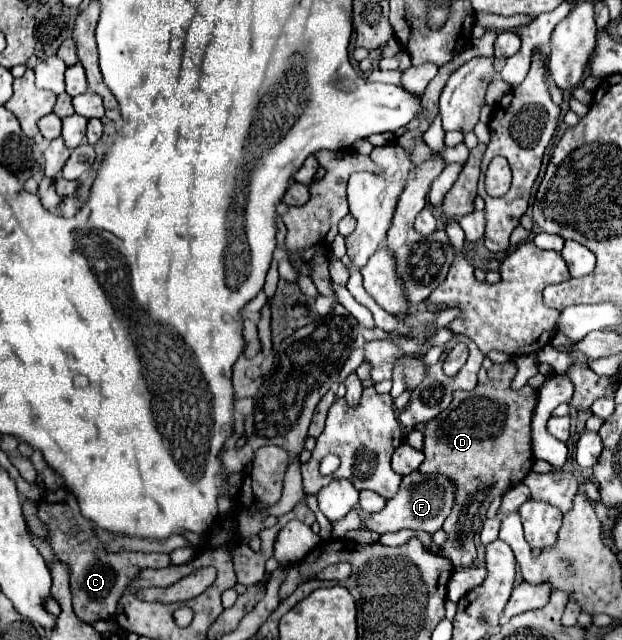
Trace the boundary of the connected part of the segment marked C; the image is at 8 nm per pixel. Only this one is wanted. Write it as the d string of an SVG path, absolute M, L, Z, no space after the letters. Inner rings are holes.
M66 492L58 500L54 500L54 494L48 494L38 504L38 518L48 528L48 540L52 550L56 552L56 558L70 568L68 574L74 614L84 622L92 624L96 620L112 618L118 600L122 598L128 584L140 574L142 568L166 568L170 564L170 556L160 552L120 552L120 554L104 552L98 538L86 536L92 532L92 528L84 528L84 516L80 514L78 502L70 492Z

